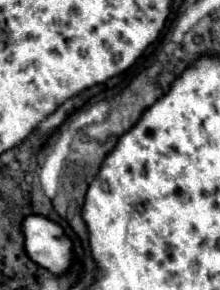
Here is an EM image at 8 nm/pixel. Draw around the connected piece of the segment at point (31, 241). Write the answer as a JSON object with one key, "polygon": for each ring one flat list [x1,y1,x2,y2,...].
{"polygon":[[31,214,23,222,23,232,25,250,33,262,47,268,51,274,67,274,75,262,73,242,57,222]]}

